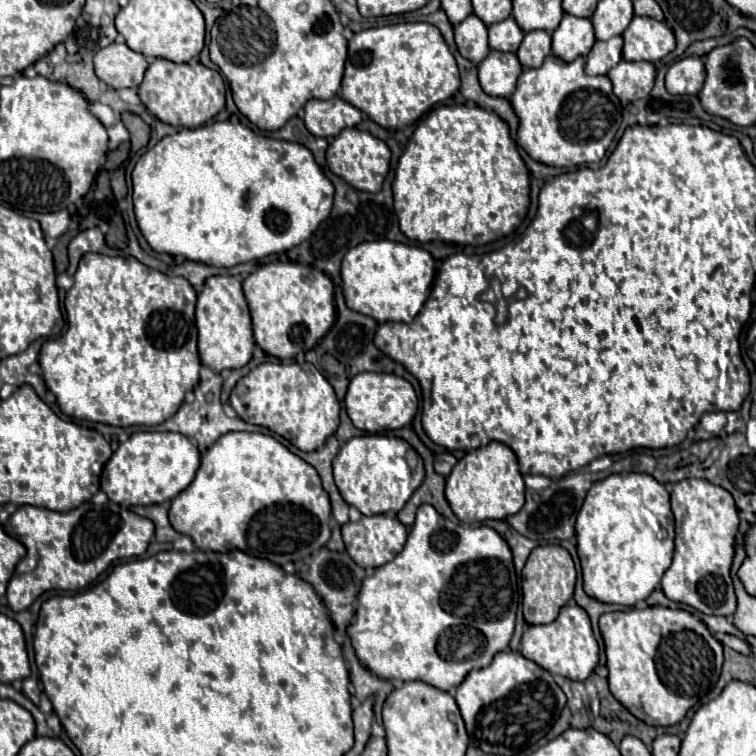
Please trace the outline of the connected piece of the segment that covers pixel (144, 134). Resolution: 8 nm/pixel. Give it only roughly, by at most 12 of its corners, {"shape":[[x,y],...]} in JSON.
{"shape":[[123,113],[133,153],[149,141],[151,127],[135,113]]}

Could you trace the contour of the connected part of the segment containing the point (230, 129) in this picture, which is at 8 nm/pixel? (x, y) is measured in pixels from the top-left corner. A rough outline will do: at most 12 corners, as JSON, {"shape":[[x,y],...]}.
{"shape":[[236,115],[133,169],[157,253],[233,267],[333,207],[307,147]]}

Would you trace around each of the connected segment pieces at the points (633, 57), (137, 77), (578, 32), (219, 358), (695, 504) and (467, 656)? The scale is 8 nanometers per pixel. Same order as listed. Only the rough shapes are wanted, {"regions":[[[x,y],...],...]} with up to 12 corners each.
{"regions":[[[635,17],[623,33],[625,61],[655,63],[675,49],[673,31]],[[111,43],[95,55],[97,77],[113,89],[139,87],[141,53]],[[565,13],[553,31],[553,53],[563,61],[587,57],[591,19]],[[213,275],[197,299],[203,365],[249,363],[255,339],[239,277]],[[707,479],[673,485],[671,601],[731,617],[739,511]],[[421,505],[347,633],[451,691],[509,645],[505,539]]]}

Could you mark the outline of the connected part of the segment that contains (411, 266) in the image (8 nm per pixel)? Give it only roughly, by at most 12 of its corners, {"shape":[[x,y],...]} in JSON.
{"shape":[[365,241],[343,257],[349,309],[409,323],[429,297],[423,247]]}

